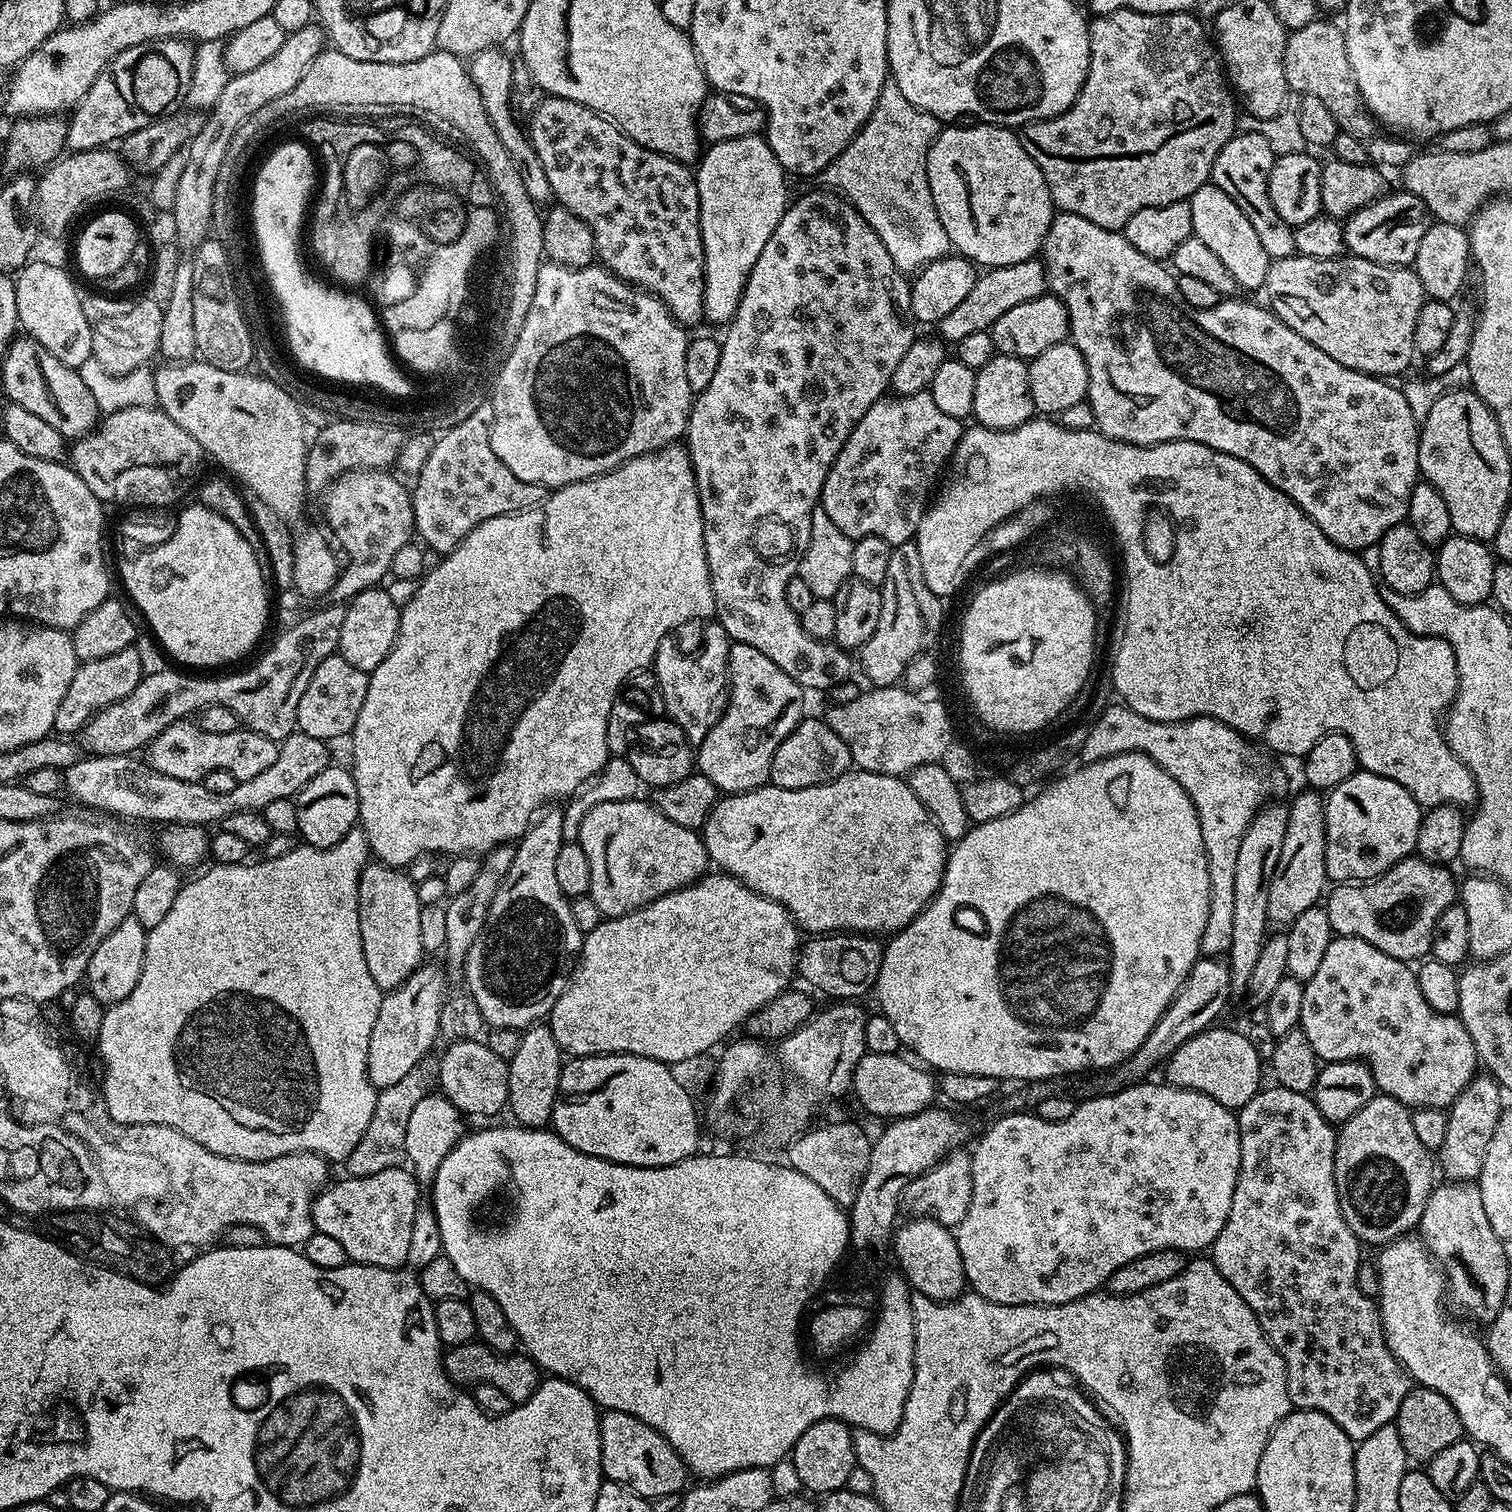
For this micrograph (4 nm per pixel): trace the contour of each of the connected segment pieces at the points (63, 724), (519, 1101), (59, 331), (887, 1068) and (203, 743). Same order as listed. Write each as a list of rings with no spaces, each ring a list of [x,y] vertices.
[[[133,646],[126,650],[118,650],[118,654],[110,654],[110,658],[98,658],[97,660],[85,660],[79,665],[70,682],[70,690],[66,690],[66,698],[62,698],[62,706],[58,706],[55,731],[60,734],[76,734],[88,723],[88,719],[101,708],[110,706],[134,686],[138,686],[140,677],[145,675],[144,660],[140,657],[139,647]]]
[[[547,1023],[534,1024],[530,1028],[520,1032],[518,1050],[514,1053],[514,1058],[508,1061],[508,1107],[507,1111],[512,1112],[512,1116],[517,1125],[526,1128],[549,1127],[552,1119],[552,1111],[556,1105],[556,1095],[560,1092],[560,1069],[562,1067],[562,1053],[558,1042],[554,1038],[551,1027]]]
[[[27,263],[15,273],[16,297],[18,298],[19,327],[39,342],[58,362],[79,369],[82,362],[92,359],[90,322],[82,314],[81,293],[67,276],[68,272],[58,266]]]
[[[865,1051],[858,1066],[852,1071],[851,1095],[856,1095],[857,1102],[870,1115],[885,1116],[885,1121],[888,1122],[913,1116],[923,1108],[933,1107],[935,1100],[932,1099],[938,1096],[938,1084],[933,1073],[925,1070],[919,1063],[911,1059],[903,1060],[902,1057],[900,1054],[874,1054]]]
[[[185,718],[166,726],[166,730],[162,730],[162,734],[158,734],[158,738],[152,740],[152,743],[146,749],[146,755],[148,755],[146,763],[153,772],[170,774],[170,778],[201,782],[206,778],[206,774],[210,774],[214,770],[230,770],[230,774],[234,774],[234,778],[239,782],[249,780],[266,770],[270,770],[270,766],[274,766],[274,758],[278,758],[279,753],[277,741],[266,738],[257,732],[237,730],[230,734],[210,734],[206,730],[202,730],[199,723]]]

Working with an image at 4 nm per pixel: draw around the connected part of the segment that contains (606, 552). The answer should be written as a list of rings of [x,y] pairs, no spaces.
[[[679,443],[667,444],[665,448],[660,448],[657,452],[647,452],[641,456],[630,458],[619,468],[610,470],[605,476],[596,476],[593,480],[583,480],[567,484],[555,489],[551,494],[545,495],[541,504],[535,504],[533,508],[527,508],[521,512],[511,512],[498,518],[490,518],[482,522],[465,540],[457,544],[453,552],[447,553],[441,559],[440,564],[434,569],[427,570],[426,575],[415,585],[415,592],[407,600],[403,601],[400,609],[400,629],[396,635],[394,646],[390,654],[382,661],[368,677],[368,689],[366,690],[366,702],[362,702],[362,714],[358,714],[358,722],[352,727],[350,741],[352,740],[352,764],[350,771],[354,782],[358,786],[358,806],[360,807],[359,827],[363,828],[371,855],[381,864],[388,864],[391,868],[403,869],[404,864],[411,860],[416,860],[419,856],[424,856],[427,852],[448,852],[447,854],[483,854],[499,844],[511,844],[519,841],[520,837],[528,830],[528,825],[532,823],[534,817],[545,806],[553,802],[563,801],[578,793],[601,772],[610,759],[610,753],[606,746],[606,722],[610,714],[610,706],[621,695],[620,687],[631,678],[635,672],[640,672],[644,667],[651,665],[656,659],[658,646],[665,643],[669,638],[668,632],[675,630],[679,624],[684,624],[687,620],[707,621],[715,617],[716,603],[714,602],[714,590],[710,582],[710,570],[706,562],[706,550],[704,549],[704,523],[702,522],[702,510],[700,509],[700,499],[696,489],[696,479],[692,469],[692,460],[688,456],[687,447]]]

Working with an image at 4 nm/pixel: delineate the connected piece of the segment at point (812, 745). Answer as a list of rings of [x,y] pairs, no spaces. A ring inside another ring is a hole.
[[[805,718],[790,735],[774,750],[774,762],[770,762],[770,784],[774,788],[802,790],[818,786],[838,778],[853,767],[852,751],[834,734],[832,727],[823,719]]]

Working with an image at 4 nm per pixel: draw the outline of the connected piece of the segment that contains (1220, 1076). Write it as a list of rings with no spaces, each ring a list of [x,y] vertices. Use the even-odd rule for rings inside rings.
[[[1213,1026],[1190,1038],[1163,1065],[1163,1079],[1176,1088],[1206,1094],[1222,1106],[1239,1110],[1260,1091],[1260,1052],[1240,1032],[1232,1028]]]

